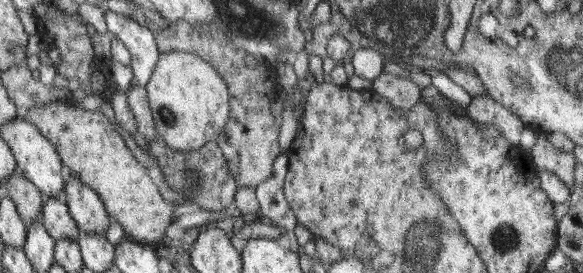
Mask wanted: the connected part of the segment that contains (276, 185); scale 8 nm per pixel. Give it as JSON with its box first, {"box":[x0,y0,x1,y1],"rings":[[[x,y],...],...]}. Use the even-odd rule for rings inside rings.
{"box":[256,156,298,230],"rings":[[[279,156],[273,162],[273,174],[257,185],[256,200],[259,204],[259,215],[277,225],[282,230],[295,229],[298,224],[294,212],[284,196],[285,179],[288,174],[289,162],[286,156]]]}

